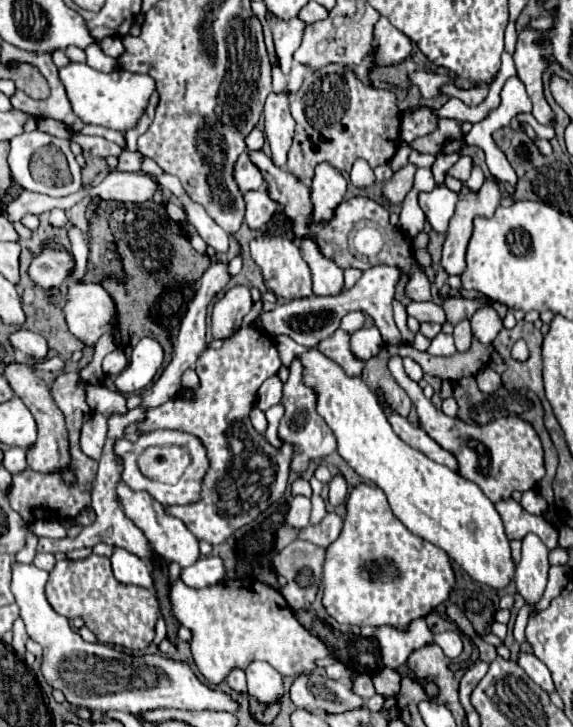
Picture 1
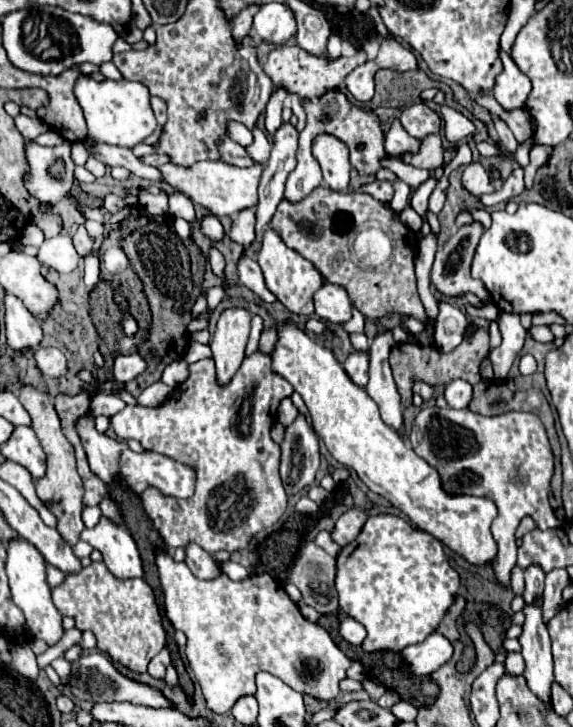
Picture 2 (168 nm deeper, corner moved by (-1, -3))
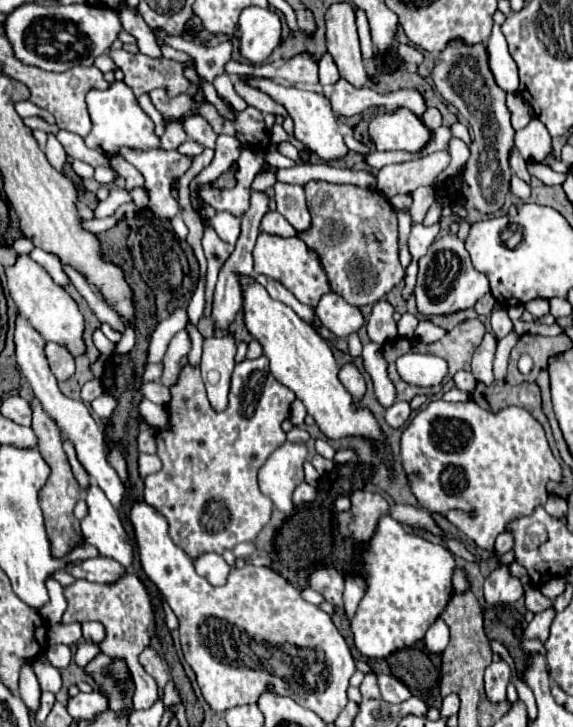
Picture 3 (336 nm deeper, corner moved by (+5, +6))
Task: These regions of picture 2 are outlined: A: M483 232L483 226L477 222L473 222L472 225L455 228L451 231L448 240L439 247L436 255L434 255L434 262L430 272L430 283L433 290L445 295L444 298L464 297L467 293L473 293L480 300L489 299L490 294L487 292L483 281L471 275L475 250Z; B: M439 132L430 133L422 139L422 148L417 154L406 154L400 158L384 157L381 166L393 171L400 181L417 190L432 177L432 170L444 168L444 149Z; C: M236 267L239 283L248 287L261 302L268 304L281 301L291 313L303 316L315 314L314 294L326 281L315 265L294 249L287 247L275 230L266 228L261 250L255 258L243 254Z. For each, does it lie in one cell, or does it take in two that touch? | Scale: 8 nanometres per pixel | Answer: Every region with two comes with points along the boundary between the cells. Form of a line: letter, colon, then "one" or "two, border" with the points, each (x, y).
A: one
B: two, border (400, 158), (414, 166), (431, 170)
C: two, border (255, 258), (261, 269), (266, 287), (278, 300)

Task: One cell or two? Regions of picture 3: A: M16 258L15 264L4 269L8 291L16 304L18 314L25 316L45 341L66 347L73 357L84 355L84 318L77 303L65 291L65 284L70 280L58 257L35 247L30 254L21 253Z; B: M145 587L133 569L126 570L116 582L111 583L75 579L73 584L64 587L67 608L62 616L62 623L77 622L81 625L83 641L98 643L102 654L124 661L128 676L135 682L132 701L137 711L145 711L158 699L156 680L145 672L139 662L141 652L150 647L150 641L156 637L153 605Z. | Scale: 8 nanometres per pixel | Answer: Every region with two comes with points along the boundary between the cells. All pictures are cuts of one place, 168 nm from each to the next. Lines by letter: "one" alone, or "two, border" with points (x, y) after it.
A: two, border (30, 254), (29, 256), (63, 287)
B: two, border (81, 625), (85, 621), (93, 620), (103, 627), (104, 637), (98, 643)

